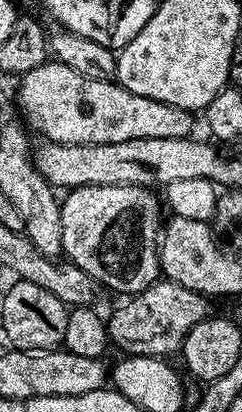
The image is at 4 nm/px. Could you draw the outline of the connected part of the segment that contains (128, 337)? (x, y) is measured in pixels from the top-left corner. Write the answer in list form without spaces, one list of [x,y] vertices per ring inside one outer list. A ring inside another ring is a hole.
[[[162,278],[153,283],[147,289],[143,289],[137,295],[130,295],[124,300],[122,307],[113,311],[113,316],[108,316],[107,326],[109,329],[109,342],[114,348],[118,347],[121,353],[131,355],[155,355],[169,357],[169,354],[180,352],[183,341],[199,321],[210,318],[210,300],[206,296],[195,293],[191,289],[183,289],[183,285],[171,282],[170,279]]]

